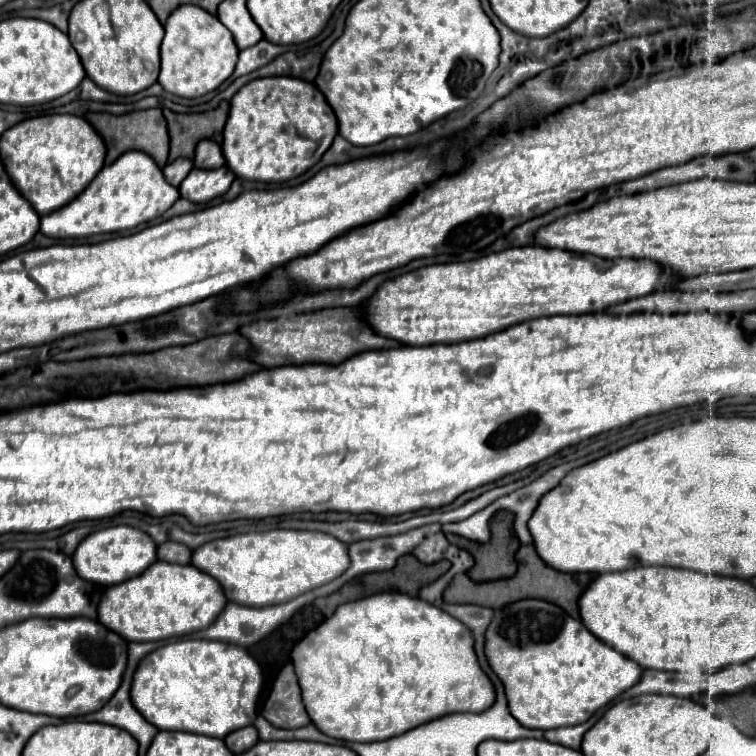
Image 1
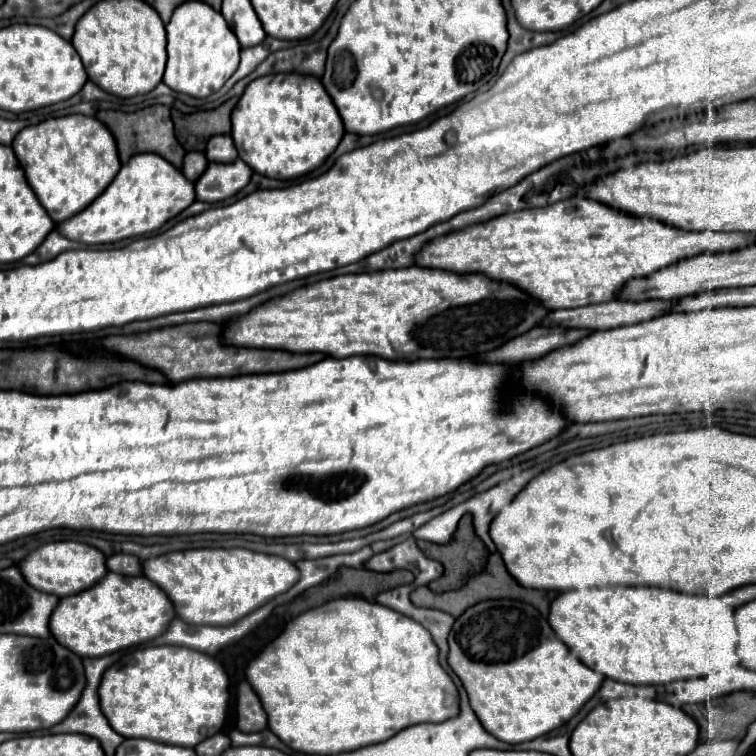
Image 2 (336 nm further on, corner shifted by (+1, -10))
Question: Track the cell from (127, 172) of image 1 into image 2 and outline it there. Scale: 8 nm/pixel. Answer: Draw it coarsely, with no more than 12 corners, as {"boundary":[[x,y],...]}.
{"boundary":[[136,154],[60,232],[110,244],[160,230],[196,200],[158,154]]}

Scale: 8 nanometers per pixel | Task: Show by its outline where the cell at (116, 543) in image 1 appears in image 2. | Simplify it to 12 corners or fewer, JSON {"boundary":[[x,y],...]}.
{"boundary":[[48,542],[16,566],[58,598],[106,576],[106,556],[82,542]]}

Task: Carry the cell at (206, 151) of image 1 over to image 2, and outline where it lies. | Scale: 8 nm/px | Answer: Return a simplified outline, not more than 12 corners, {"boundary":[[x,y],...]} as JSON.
{"boundary":[[230,134],[212,136],[208,162],[234,162],[238,150]]}

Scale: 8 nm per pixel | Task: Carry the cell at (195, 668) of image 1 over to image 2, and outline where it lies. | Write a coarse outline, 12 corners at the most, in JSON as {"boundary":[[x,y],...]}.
{"boundary":[[144,646],[102,674],[124,738],[194,748],[226,720],[208,654]]}

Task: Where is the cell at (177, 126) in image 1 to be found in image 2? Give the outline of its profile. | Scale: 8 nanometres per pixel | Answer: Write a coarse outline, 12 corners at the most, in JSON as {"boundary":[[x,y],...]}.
{"boundary":[[236,98],[214,110],[172,110],[184,150],[202,152],[210,136],[230,134]]}

